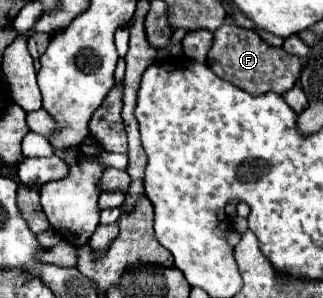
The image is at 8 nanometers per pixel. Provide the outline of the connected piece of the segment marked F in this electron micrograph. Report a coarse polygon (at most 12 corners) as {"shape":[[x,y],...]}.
{"shape":[[221,25],[207,65],[251,95],[295,85],[301,59]]}

